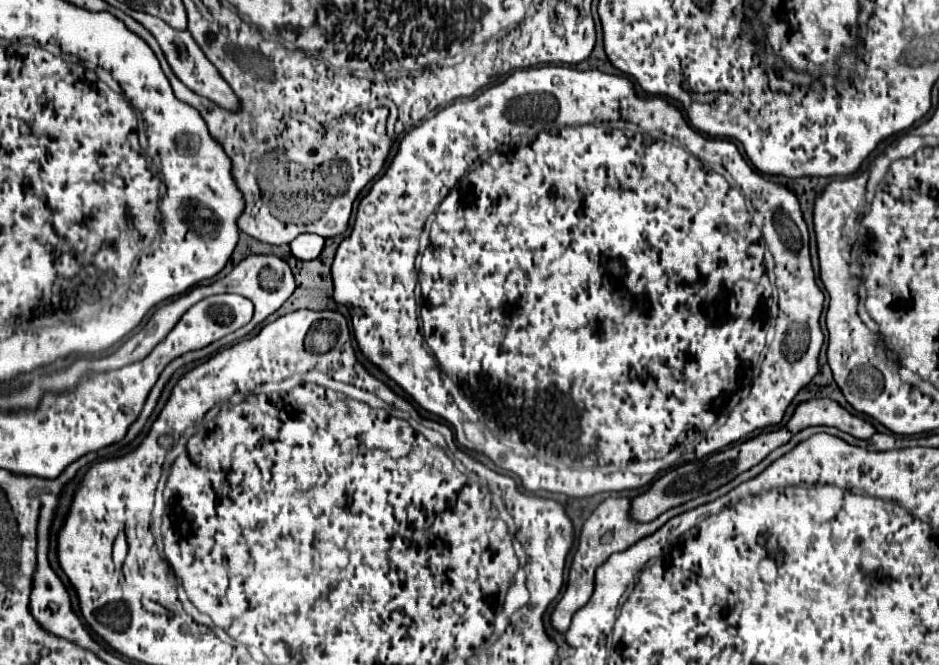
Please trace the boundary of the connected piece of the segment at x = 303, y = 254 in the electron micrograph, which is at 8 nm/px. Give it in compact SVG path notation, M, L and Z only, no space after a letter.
M303 234L303 236L297 236L295 240L291 240L289 248L291 248L291 254L299 260L313 260L321 254L323 244L325 244L325 240L321 236Z

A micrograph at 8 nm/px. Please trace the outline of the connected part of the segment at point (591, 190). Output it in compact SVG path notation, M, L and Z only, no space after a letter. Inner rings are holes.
M565 66L515 70L505 82L487 88L475 98L455 100L447 108L439 110L433 118L405 134L385 174L361 198L355 226L351 228L349 238L343 238L337 248L331 276L333 300L347 306L355 340L365 358L385 372L423 410L447 420L447 412L451 408L449 402L453 400L447 400L449 392L441 382L443 368L443 372L461 388L469 404L473 404L475 412L479 414L479 422L473 422L461 410L457 410L459 414L455 416L459 416L459 422L449 424L455 426L459 444L471 452L487 456L497 468L517 474L521 486L527 492L545 490L571 498L585 498L599 492L638 489L650 484L663 469L668 471L683 460L685 463L701 460L739 442L755 430L777 426L797 392L817 374L817 356L823 346L823 332L819 328L823 292L815 284L809 258L807 224L803 222L797 196L783 184L773 182L761 172L753 170L731 140L707 138L701 132L695 132L685 120L683 112L669 100L661 96L639 96L629 78L599 70L581 72ZM435 210L437 220L433 222L431 248L429 254L423 254L425 260L421 262L419 270L423 298L419 310L415 296L418 283L415 258L419 250L419 232L423 230L425 218ZM753 214L761 218L761 226L755 224ZM765 246L775 260L773 272L779 316L775 318L775 338L769 344L763 366L755 376L753 368L759 366L759 354L767 336L767 320L771 316L771 280L763 260ZM424 336L431 352L423 350L421 346ZM482 424L491 442L485 442ZM609 466L613 466L613 472L605 474L603 468Z

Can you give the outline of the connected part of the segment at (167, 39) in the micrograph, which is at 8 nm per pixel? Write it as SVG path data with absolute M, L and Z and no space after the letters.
M117 2L117 8L123 10L125 14L129 14L131 18L135 18L139 24L143 24L143 26L155 36L155 40L159 42L159 46L161 46L161 50L163 50L163 54L165 54L165 58L167 58L171 70L175 72L175 76L177 76L187 88L191 88L193 92L197 92L197 94L201 94L201 96L211 98L213 102L217 102L219 106L223 106L223 108L227 108L227 110L231 110L231 108L235 110L235 108L239 106L237 96L233 94L233 90L229 88L229 84L219 76L217 68L207 60L207 56L205 56L203 50L197 46L197 42L193 40L193 36L189 34L189 30L173 30L173 28L171 28L169 24L165 24L163 20L159 20L159 18L155 18L155 16L151 16L151 14L145 14L145 12L135 12L135 10L127 8L125 4L119 4L119 2Z

